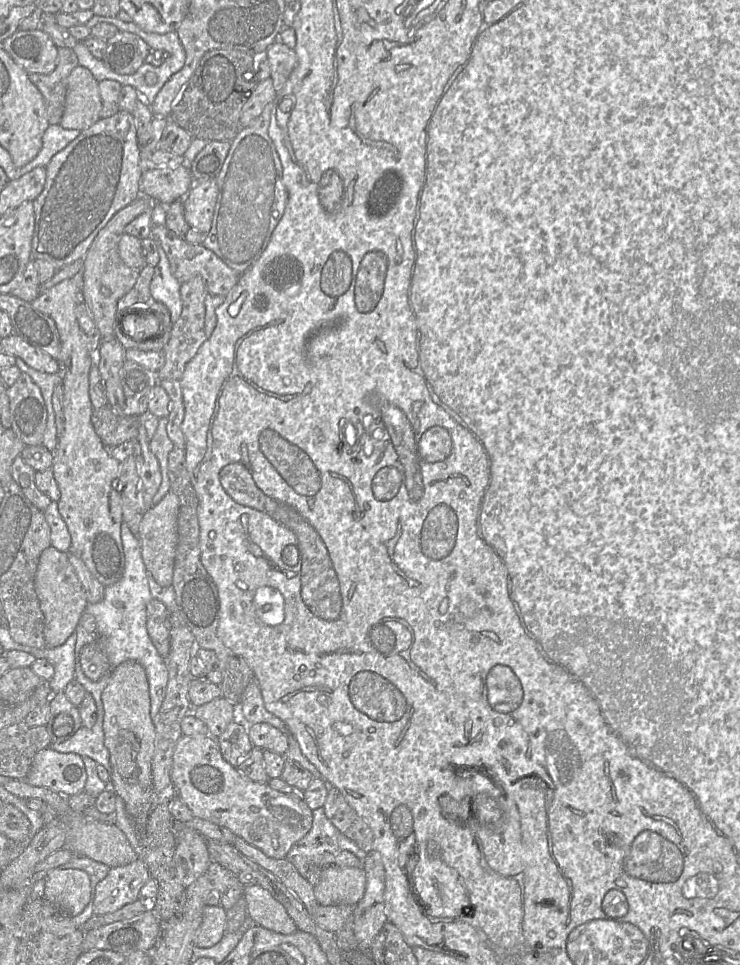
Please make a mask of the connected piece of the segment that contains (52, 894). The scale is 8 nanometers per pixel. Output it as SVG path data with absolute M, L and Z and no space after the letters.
M54 868L44 876L43 897L69 916L78 915L89 902L89 875L78 869Z

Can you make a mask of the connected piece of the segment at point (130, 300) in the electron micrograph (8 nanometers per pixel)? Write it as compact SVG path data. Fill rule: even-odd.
M144 265L139 271L139 277L133 288L126 293L118 302L118 310L121 312L130 308L135 308L131 312L139 310L156 309L153 311L155 316L162 323L162 319L157 315L169 316L169 327L173 326L168 308L161 302L156 301L150 293L150 284L153 279L155 268L150 265Z

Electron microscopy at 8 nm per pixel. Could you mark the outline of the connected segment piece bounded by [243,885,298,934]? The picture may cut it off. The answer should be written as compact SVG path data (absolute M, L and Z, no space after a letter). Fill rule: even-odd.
M259 885L243 888L248 920L280 934L292 934L298 930L285 907L273 895Z

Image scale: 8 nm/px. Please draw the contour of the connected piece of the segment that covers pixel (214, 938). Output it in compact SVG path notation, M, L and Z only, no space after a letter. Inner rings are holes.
M208 906L203 909L202 921L196 932L195 946L209 948L218 943L225 932L226 911L222 906Z

